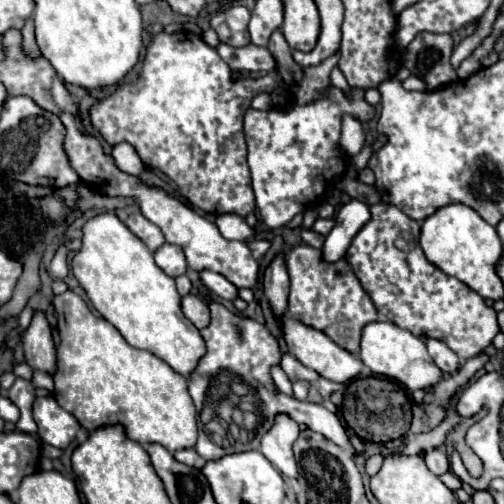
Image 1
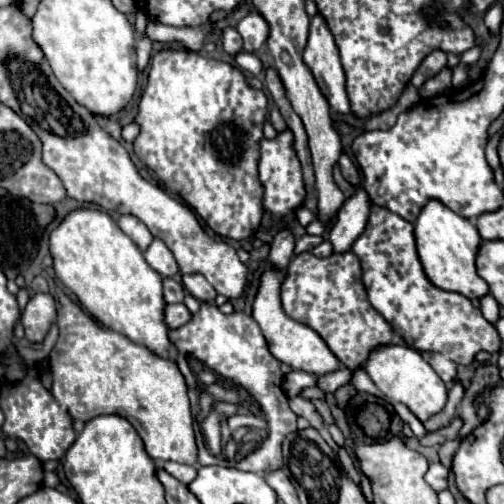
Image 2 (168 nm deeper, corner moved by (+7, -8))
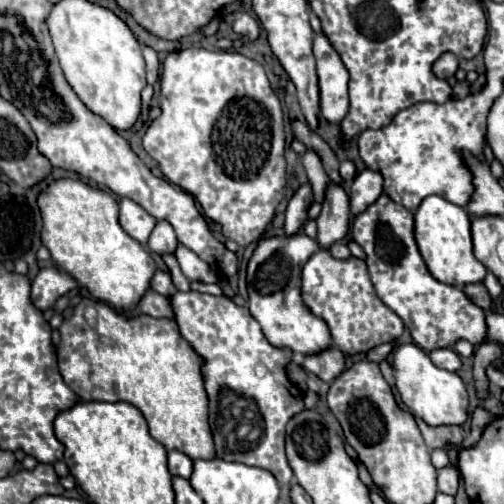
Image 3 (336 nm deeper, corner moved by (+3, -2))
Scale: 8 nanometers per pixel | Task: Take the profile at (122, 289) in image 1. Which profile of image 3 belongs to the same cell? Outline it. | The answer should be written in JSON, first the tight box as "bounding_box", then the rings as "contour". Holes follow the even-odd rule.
{"bounding_box":[37,178,155,312],"contour":[[[59,178],[37,196],[37,206],[43,220],[41,242],[51,252],[53,262],[85,286],[93,298],[123,312],[137,308],[137,302],[149,290],[155,262],[119,226],[117,200],[77,178]]]}

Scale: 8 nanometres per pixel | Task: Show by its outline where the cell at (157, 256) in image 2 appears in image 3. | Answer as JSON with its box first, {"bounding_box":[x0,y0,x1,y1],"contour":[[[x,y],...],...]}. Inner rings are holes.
{"bounding_box":[147,220,179,254],"contour":[[[159,220],[159,222],[155,224],[155,228],[153,228],[151,236],[149,236],[149,242],[147,242],[147,246],[149,246],[153,252],[157,252],[157,254],[175,252],[177,244],[179,244],[179,242],[177,242],[177,238],[175,238],[175,230],[173,230],[173,226],[171,226],[169,222],[165,222],[165,220]]]}

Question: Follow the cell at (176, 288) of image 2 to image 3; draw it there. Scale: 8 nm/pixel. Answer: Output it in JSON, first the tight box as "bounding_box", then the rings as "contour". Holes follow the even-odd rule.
{"bounding_box":[151,270,175,296],"contour":[[[155,270],[155,274],[153,274],[153,278],[151,278],[151,288],[155,290],[155,292],[159,292],[159,294],[163,294],[163,296],[171,296],[173,292],[175,292],[175,286],[173,286],[173,282],[171,282],[171,276],[167,274],[167,272],[163,272],[163,270]]]}

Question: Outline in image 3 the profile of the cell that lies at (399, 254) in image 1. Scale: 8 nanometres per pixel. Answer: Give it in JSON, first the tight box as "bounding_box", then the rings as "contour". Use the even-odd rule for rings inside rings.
{"bounding_box":[351,194,487,352],"contour":[[[381,194],[367,210],[355,216],[351,226],[351,238],[367,254],[367,268],[369,268],[373,286],[377,290],[377,296],[403,320],[403,324],[409,328],[417,346],[431,352],[435,348],[451,348],[459,338],[465,338],[471,344],[481,344],[487,338],[485,312],[477,308],[473,302],[469,302],[469,298],[463,294],[461,288],[443,284],[429,274],[413,238],[413,214],[405,206],[393,202],[387,194]]]}

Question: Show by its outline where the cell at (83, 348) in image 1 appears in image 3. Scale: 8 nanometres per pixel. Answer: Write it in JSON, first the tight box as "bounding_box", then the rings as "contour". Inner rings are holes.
{"bounding_box":[59,298,215,460],"contour":[[[83,298],[73,316],[63,320],[59,332],[59,370],[65,384],[81,400],[129,402],[143,412],[151,436],[161,442],[165,450],[179,450],[191,460],[215,458],[215,444],[209,428],[209,398],[201,378],[201,358],[197,358],[189,342],[181,338],[175,320],[151,318],[147,314],[129,318],[105,302]],[[85,306],[97,308],[97,328],[87,326],[83,318]],[[101,336],[111,338],[115,344],[103,344]]]}

